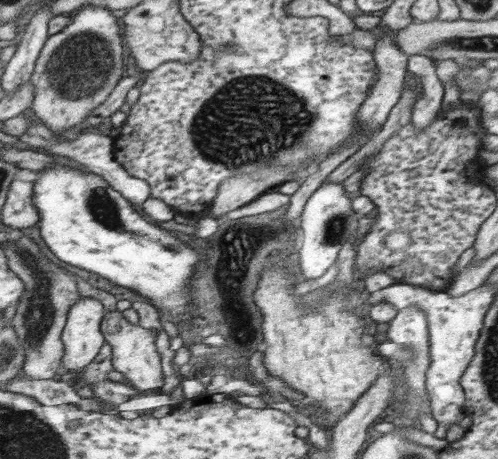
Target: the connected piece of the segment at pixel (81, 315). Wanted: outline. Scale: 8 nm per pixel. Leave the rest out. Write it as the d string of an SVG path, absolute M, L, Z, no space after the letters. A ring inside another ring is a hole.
M82 297L71 309L69 324L64 330L67 352L63 368L76 375L97 360L108 343L102 329L107 312L105 304L93 297Z

